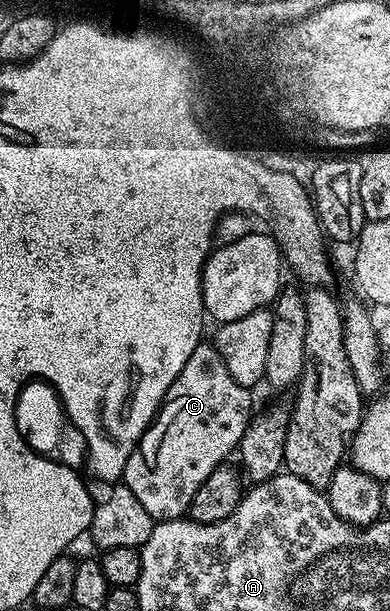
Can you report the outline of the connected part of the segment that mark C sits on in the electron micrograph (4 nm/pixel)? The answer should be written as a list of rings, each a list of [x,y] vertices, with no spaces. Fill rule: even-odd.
[[[202,343],[194,347],[194,355],[190,355],[190,359],[186,359],[186,367],[178,371],[178,379],[174,379],[168,389],[156,420],[144,432],[139,446],[132,452],[124,468],[123,488],[130,490],[134,499],[138,499],[138,503],[150,511],[153,522],[183,518],[190,507],[190,499],[194,499],[194,491],[198,491],[198,487],[202,487],[202,483],[206,483],[206,479],[210,479],[210,475],[229,460],[231,453],[233,456],[239,450],[242,435],[248,430],[254,416],[252,395],[234,379],[234,375],[230,375],[215,344]]]

